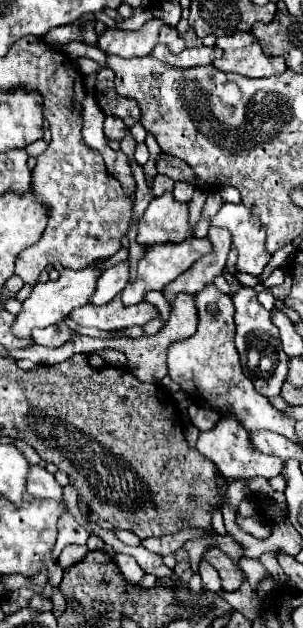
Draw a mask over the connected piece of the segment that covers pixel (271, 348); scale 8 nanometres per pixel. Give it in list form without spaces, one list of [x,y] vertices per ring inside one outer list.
[[[240,287],[238,293],[232,295],[232,301],[236,305],[236,349],[240,353],[240,363],[242,369],[246,373],[246,377],[250,377],[250,381],[254,383],[256,391],[266,395],[266,397],[276,397],[282,389],[282,383],[286,379],[286,353],[282,351],[280,345],[280,337],[278,337],[278,327],[272,323],[270,313],[258,303],[256,299],[256,291],[252,287]]]

